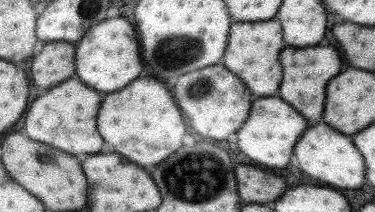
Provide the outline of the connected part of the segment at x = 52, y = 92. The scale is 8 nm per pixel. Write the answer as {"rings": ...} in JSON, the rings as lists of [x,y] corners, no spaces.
{"rings":[[[69,78],[49,88],[47,94],[35,98],[25,112],[23,130],[31,140],[49,144],[67,154],[97,154],[103,148],[103,140],[95,130],[95,118],[101,104],[101,94],[77,78]]]}

